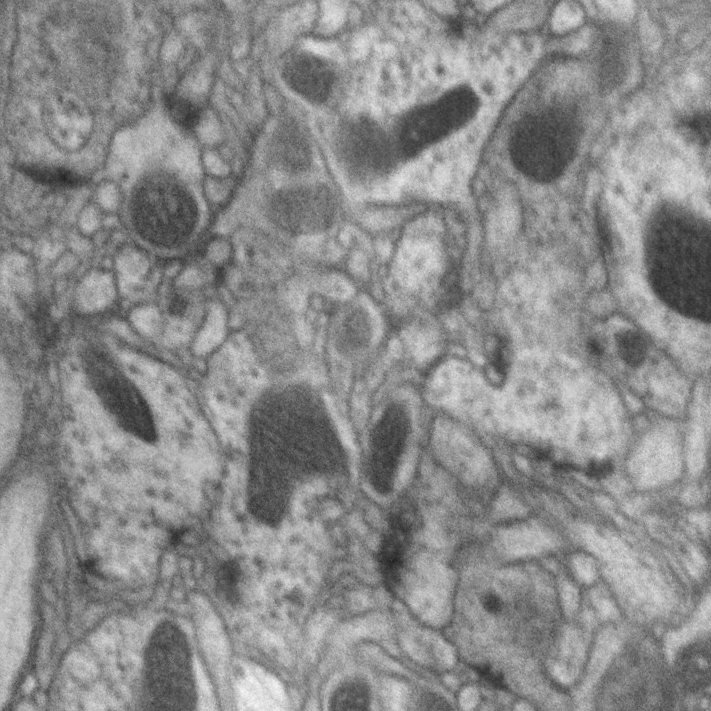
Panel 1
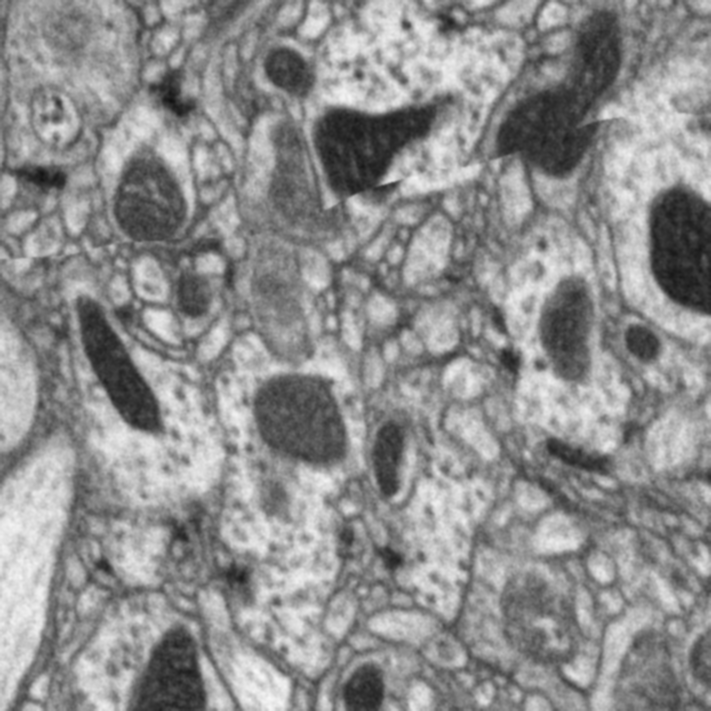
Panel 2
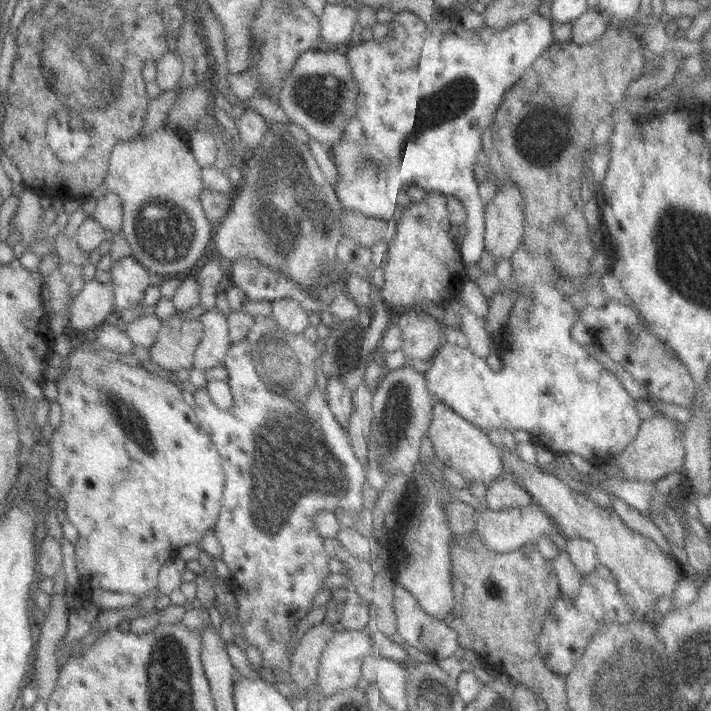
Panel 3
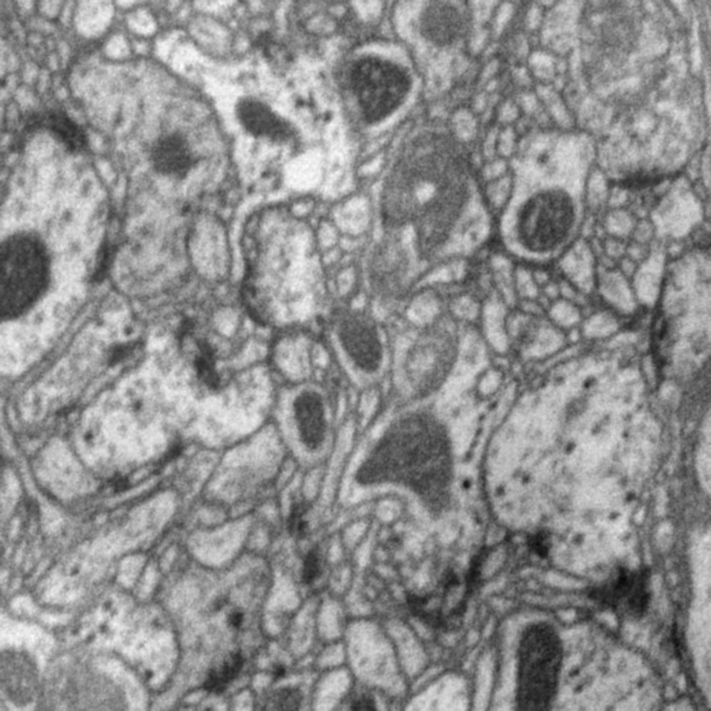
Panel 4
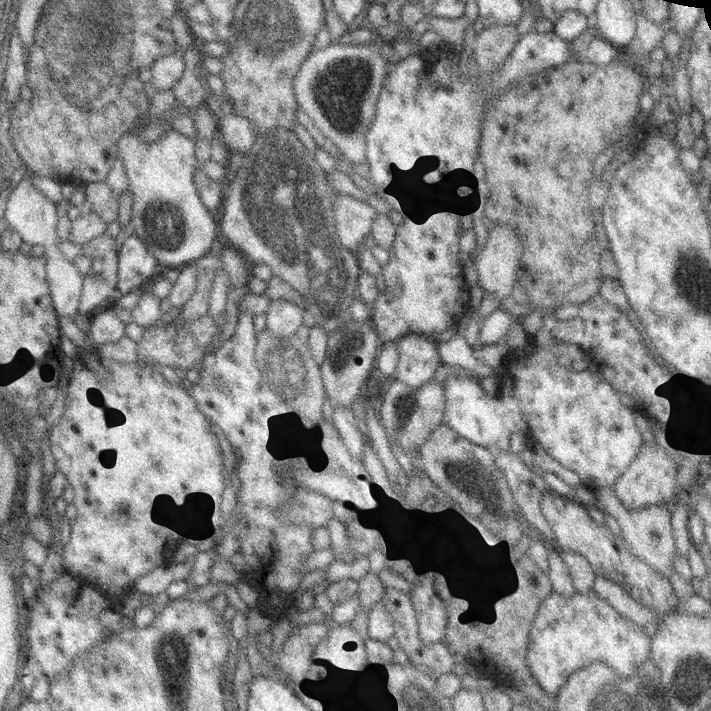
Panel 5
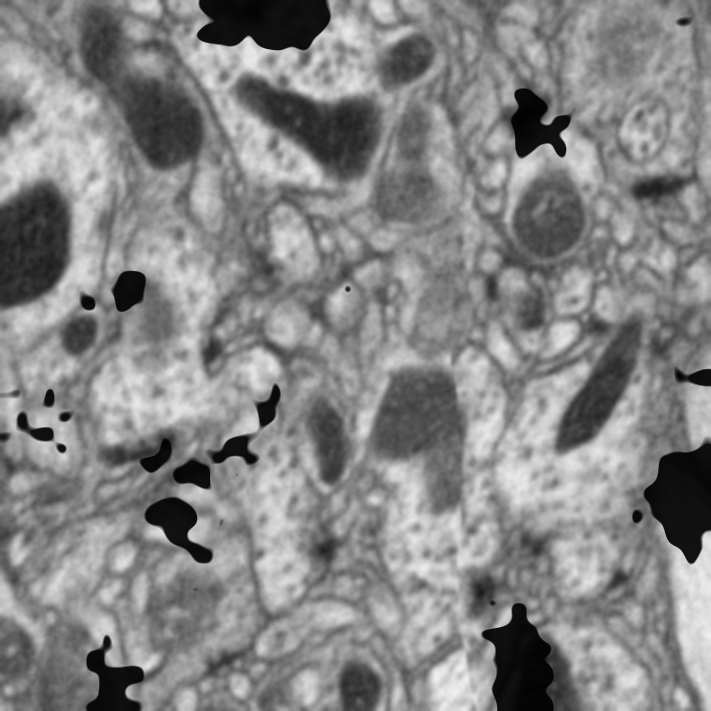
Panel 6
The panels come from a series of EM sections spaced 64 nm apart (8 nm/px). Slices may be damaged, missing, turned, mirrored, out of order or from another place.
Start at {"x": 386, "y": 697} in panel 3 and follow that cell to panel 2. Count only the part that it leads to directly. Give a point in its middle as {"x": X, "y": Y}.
{"x": 421, "y": 699}

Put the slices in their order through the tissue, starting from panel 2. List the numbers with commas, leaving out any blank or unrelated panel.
2, 6, 1, 3, 4, 5

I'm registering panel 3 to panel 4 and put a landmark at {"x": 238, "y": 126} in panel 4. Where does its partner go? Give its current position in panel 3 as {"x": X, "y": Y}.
{"x": 473, "y": 112}

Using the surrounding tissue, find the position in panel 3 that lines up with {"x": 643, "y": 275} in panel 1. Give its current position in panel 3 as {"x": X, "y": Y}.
{"x": 644, "y": 261}

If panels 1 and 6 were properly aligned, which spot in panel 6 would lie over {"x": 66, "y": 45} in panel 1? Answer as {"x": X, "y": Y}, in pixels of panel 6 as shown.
{"x": 644, "y": 57}

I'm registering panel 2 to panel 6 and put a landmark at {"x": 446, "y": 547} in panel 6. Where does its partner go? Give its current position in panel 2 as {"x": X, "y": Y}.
{"x": 275, "y": 557}

